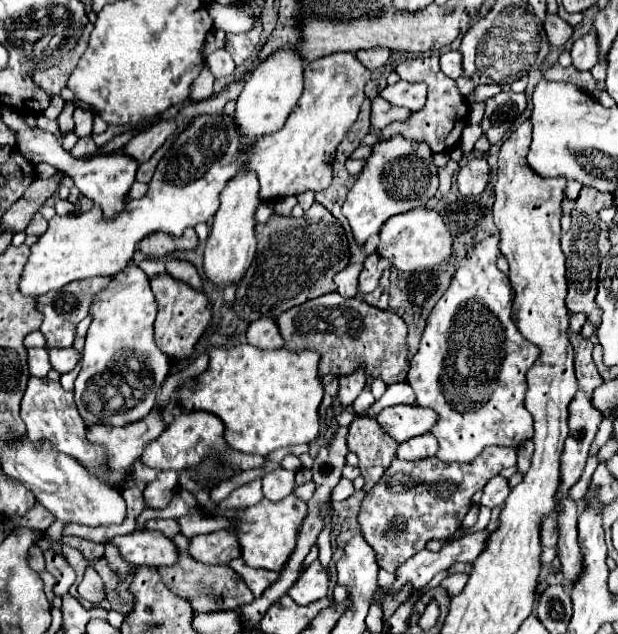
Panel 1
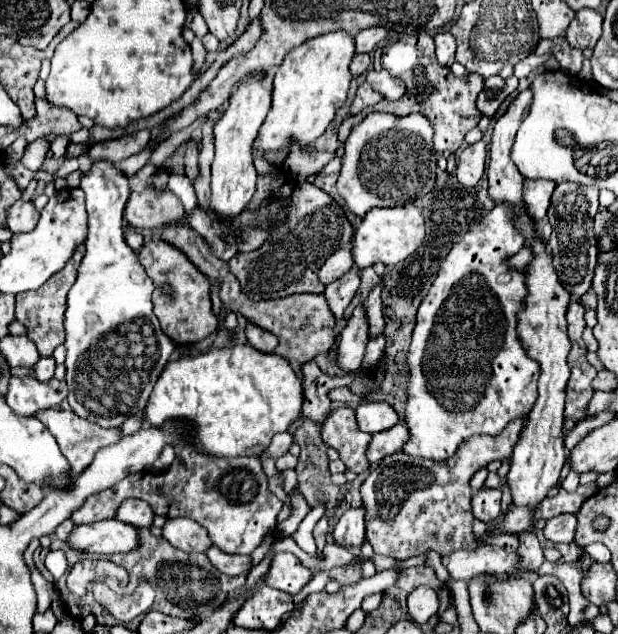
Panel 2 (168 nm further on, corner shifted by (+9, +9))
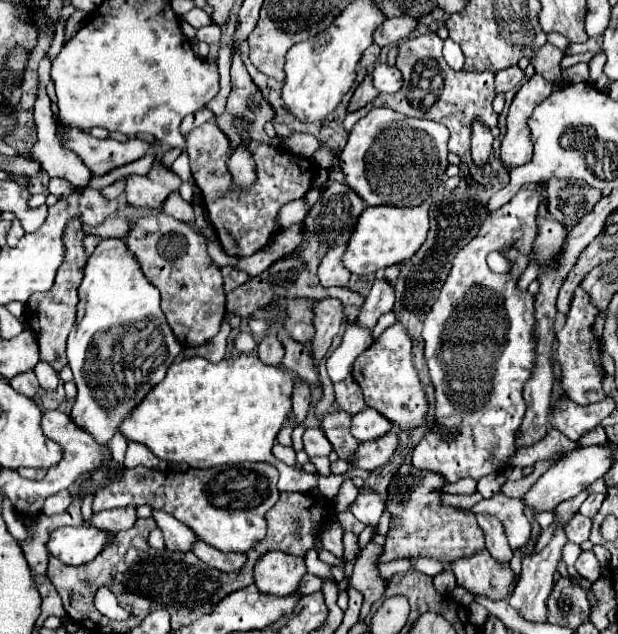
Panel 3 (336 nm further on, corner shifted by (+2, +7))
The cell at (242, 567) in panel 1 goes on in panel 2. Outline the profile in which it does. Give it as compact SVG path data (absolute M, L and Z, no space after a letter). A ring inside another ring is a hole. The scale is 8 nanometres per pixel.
M210 546L206 550L206 556L226 576L238 576L238 574L250 570L250 556L244 556L244 554L242 556L232 556L232 554L222 552L220 548Z

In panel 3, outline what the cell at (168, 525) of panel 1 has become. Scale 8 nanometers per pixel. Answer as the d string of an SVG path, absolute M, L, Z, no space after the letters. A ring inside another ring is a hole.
M125 506L121 510L105 510L91 516L91 526L101 530L129 530L137 522L137 506Z

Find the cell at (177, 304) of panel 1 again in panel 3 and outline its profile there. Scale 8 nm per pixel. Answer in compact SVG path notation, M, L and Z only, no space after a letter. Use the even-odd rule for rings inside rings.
M157 212L131 226L127 244L139 258L145 276L159 288L165 318L179 344L183 348L195 348L209 342L221 328L225 294L221 272L207 254L205 238L193 226L169 218L165 212Z

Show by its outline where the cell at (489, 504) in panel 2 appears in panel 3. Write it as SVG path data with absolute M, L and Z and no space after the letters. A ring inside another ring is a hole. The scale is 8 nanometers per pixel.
M477 514L477 522L485 534L485 546L493 554L493 558L499 562L509 562L513 552L507 542L503 524L495 516L489 516L489 514Z

